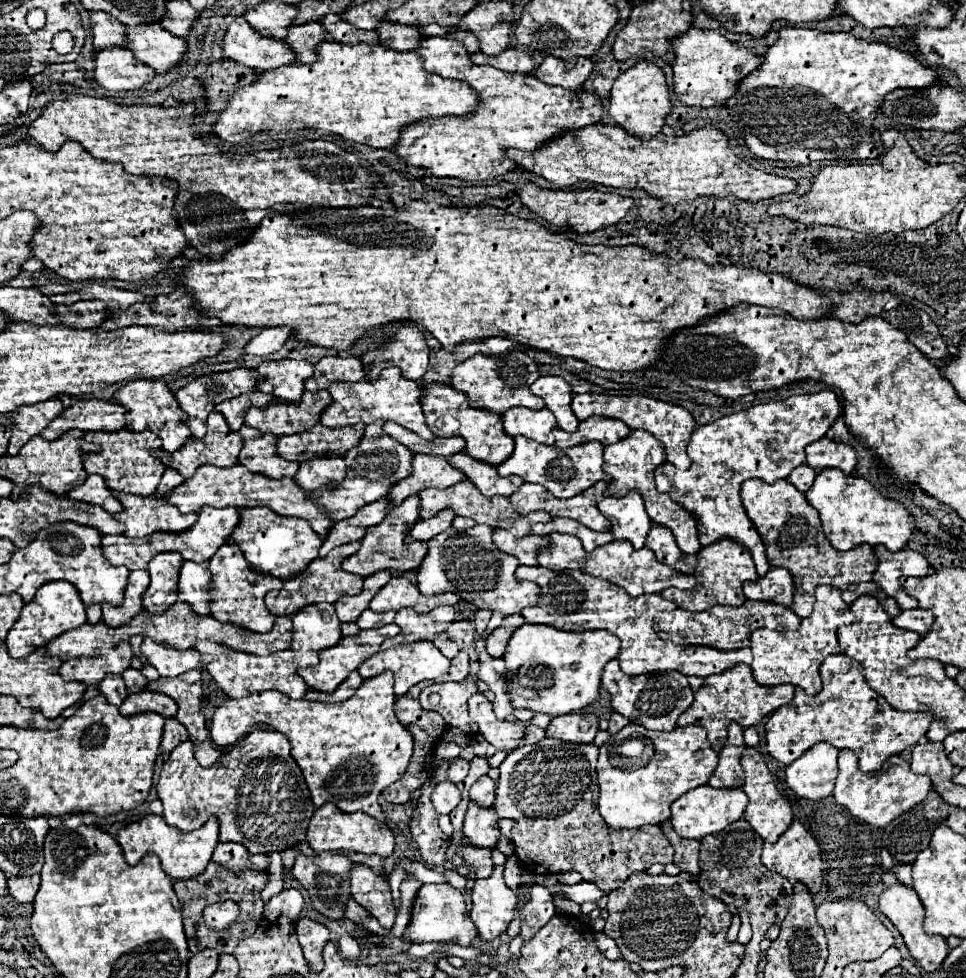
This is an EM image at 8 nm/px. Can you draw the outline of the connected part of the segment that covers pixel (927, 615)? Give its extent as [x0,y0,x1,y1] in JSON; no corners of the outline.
[893,607,933,637]

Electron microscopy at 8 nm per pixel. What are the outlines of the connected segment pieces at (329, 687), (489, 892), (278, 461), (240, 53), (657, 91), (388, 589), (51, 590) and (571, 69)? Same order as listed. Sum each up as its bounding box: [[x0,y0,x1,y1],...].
[[297,623,401,693],[469,867,517,941],[239,425,299,479],[221,17,295,71],[609,61,671,139],[371,575,459,613],[5,583,85,657],[535,55,593,89]]

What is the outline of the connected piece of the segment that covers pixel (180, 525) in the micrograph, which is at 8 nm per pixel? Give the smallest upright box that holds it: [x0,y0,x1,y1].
[113,491,197,537]

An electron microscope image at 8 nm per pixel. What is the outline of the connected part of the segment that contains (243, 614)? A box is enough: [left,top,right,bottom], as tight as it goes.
[209,543,283,633]

